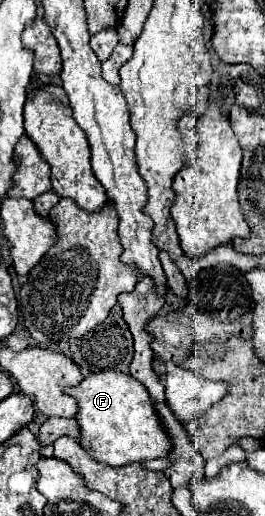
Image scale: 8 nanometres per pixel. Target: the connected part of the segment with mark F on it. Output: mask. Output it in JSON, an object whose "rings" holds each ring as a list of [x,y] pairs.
{"rings":[[[101,370],[65,392],[79,404],[79,440],[95,460],[109,466],[125,466],[131,462],[161,458],[173,450],[173,440],[165,430],[161,416],[157,414],[155,400],[149,396],[149,390],[131,374]]]}

